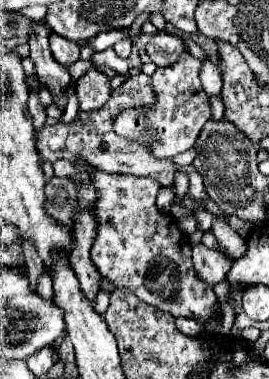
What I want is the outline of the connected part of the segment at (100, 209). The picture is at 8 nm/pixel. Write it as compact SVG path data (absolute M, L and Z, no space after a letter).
M77 163L77 167L89 171L99 193L93 211L99 223L99 233L91 249L91 259L101 275L115 287L129 289L141 301L159 307L173 317L195 319L203 325L217 317L217 313L221 313L217 295L197 277L191 263L191 245L183 245L185 235L175 225L175 219L157 211L155 197L161 185L155 183L155 179L109 175L81 163Z

